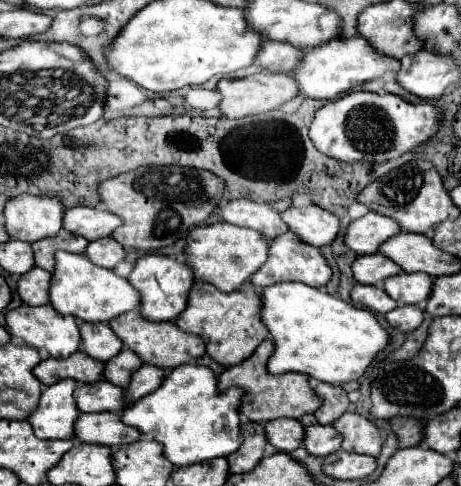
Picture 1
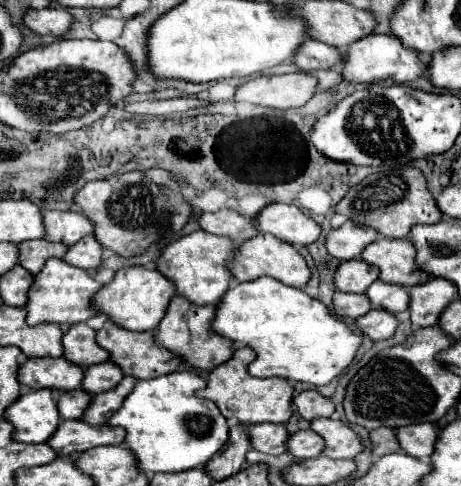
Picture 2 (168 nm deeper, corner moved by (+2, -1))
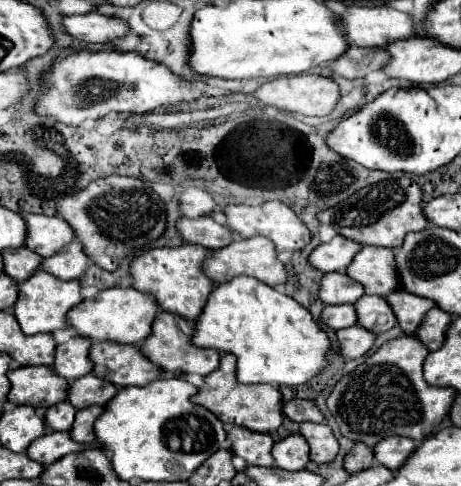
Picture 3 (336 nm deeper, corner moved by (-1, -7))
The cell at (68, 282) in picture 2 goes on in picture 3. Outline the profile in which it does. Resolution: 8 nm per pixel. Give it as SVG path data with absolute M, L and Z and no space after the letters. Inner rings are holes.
M37 269L27 281L19 285L19 295L13 305L13 317L17 319L21 331L25 335L37 335L37 333L53 333L57 329L65 329L65 313L81 303L83 297L79 293L79 281L61 281L53 275Z

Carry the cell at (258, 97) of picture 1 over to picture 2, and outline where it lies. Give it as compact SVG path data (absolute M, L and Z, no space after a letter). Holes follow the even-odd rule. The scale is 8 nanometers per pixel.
M306 73L290 75L262 75L238 85L234 101L248 101L252 105L290 109L302 107L314 95L316 79Z

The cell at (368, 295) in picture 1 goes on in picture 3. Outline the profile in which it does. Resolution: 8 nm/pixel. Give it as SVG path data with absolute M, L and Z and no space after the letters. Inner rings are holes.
M325 305L321 311L321 321L333 329L345 329L355 325L355 307L353 305Z

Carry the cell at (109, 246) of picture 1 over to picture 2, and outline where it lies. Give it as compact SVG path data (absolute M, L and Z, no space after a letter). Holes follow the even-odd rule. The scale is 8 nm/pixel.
M88 235L68 249L68 253L64 255L64 261L80 269L94 271L102 265L102 257L104 257L104 247L96 241L94 235Z

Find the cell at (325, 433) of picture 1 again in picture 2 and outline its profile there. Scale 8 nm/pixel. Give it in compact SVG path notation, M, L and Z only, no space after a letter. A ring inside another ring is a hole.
M312 429L296 431L288 439L288 451L298 459L318 457L324 451L324 439L320 439L320 435Z

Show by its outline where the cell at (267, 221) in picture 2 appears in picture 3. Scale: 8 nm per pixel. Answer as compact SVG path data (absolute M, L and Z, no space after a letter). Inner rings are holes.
M265 201L263 205L257 205L257 207L227 205L227 207L223 207L223 215L227 219L227 227L237 237L263 235L275 243L277 251L297 251L297 249L303 249L311 241L311 233L305 227L305 223L295 215L295 211L291 207L287 207L281 201Z

